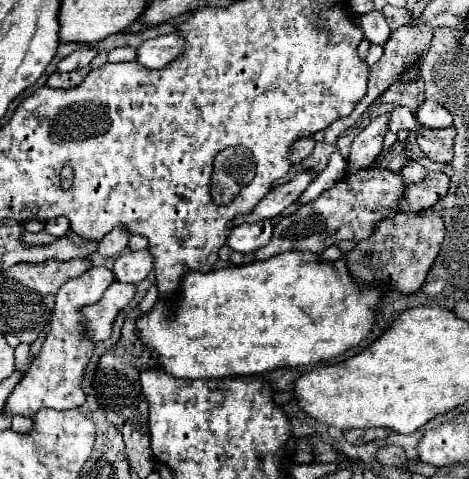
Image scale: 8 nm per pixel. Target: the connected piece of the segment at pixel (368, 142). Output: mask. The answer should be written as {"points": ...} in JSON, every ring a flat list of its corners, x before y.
{"points":[[382,113,356,135,352,153,348,157,348,171,360,171,360,167,370,167,374,163,374,157,382,151,382,139,388,133,388,121,390,113]]}

